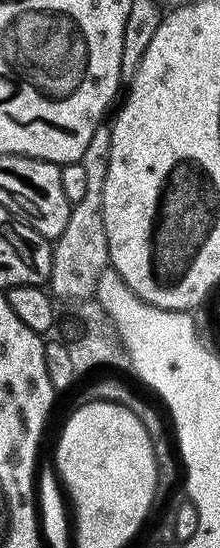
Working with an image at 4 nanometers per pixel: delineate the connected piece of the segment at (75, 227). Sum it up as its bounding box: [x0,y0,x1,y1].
[49,124,110,303]

